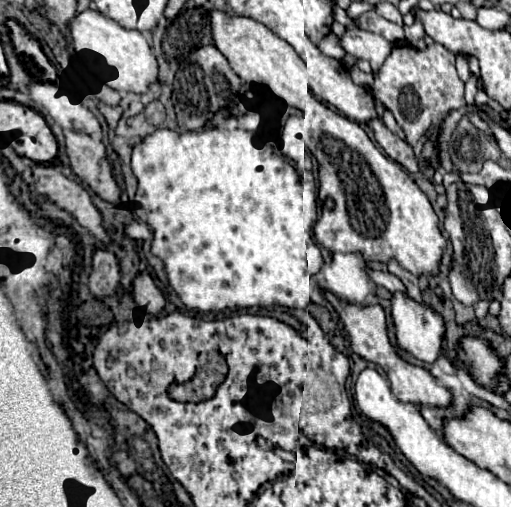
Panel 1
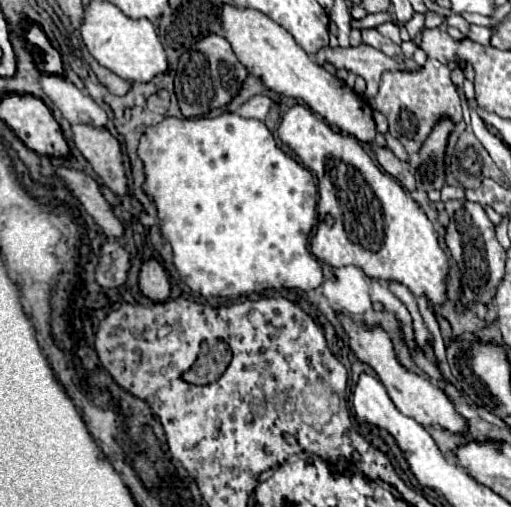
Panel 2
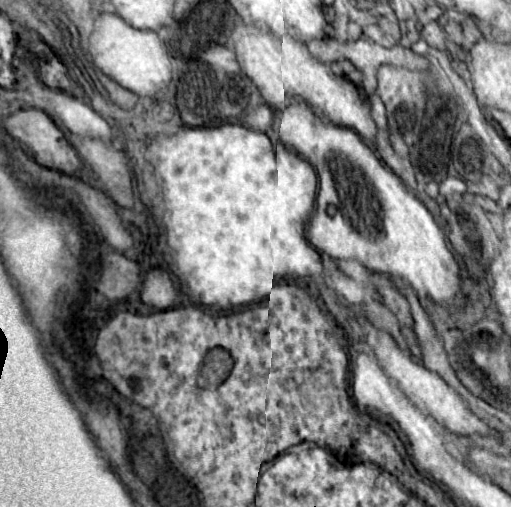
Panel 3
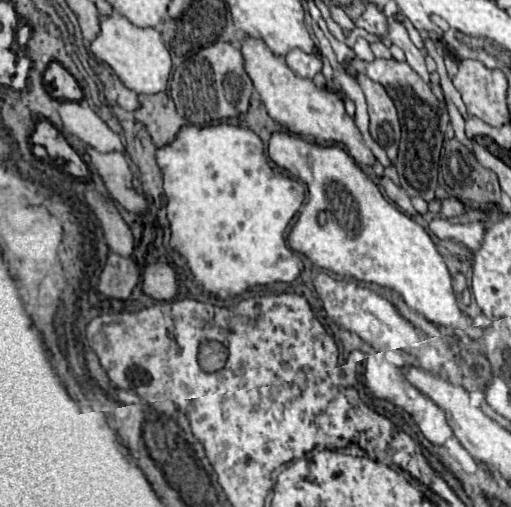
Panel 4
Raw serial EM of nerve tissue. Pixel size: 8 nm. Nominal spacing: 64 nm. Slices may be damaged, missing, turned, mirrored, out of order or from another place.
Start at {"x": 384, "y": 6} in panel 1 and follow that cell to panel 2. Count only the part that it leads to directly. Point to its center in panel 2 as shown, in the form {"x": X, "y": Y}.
{"x": 390, "y": 31}

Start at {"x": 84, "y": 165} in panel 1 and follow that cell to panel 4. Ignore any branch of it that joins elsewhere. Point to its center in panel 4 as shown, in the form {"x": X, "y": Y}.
{"x": 117, "y": 176}

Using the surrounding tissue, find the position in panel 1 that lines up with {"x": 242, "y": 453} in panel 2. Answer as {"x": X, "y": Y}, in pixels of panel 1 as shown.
{"x": 241, "y": 467}

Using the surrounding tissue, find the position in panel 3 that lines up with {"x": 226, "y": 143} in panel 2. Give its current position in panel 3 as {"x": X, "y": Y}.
{"x": 226, "y": 152}

